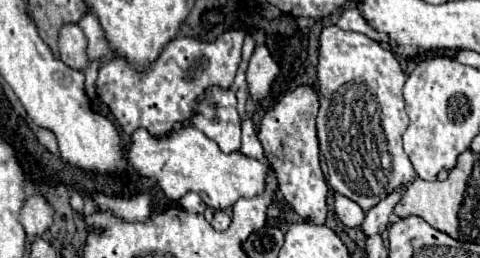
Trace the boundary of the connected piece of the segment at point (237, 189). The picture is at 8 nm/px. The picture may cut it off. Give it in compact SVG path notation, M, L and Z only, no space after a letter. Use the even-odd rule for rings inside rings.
M192 126L172 130L164 136L152 136L146 128L138 128L130 134L126 156L134 170L146 178L154 178L168 198L178 200L192 190L200 194L204 204L214 210L232 208L240 196L252 198L260 194L264 190L264 178L268 172L268 164L248 158L242 152L220 152L216 142L208 140Z

